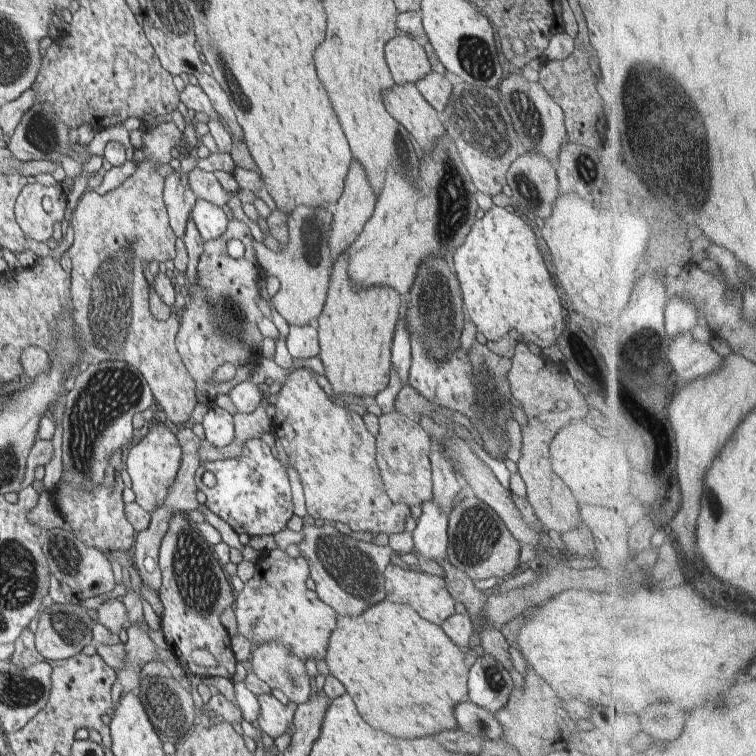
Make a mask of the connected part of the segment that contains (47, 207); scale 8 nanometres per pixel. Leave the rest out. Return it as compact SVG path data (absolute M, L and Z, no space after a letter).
M26 184L15 203L15 220L26 238L46 243L56 223L64 223L67 195L56 186Z

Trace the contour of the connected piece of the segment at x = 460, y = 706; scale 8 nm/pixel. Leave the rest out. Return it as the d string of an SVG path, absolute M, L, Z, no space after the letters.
M471 701L456 704L454 717L465 734L469 733L482 740L501 738L503 730L495 716Z

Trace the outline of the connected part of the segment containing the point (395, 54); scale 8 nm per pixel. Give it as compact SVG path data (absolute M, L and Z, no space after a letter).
M409 35L391 39L384 55L395 85L416 84L431 71L424 48Z

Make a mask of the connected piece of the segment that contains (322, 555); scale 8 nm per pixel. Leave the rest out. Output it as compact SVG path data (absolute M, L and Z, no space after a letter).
M326 523L322 528L318 528L314 524L312 526L304 525L300 532L304 533L304 540L298 544L298 548L301 556L308 562L310 577L316 583L315 594L338 615L357 616L385 598L384 574L394 553L389 545L377 546L371 542L343 535L332 523Z

